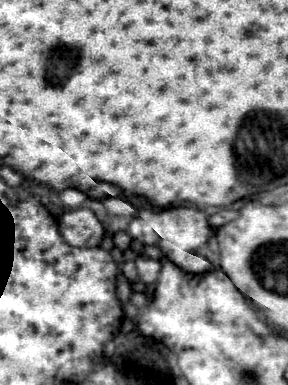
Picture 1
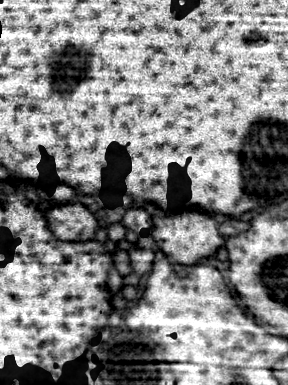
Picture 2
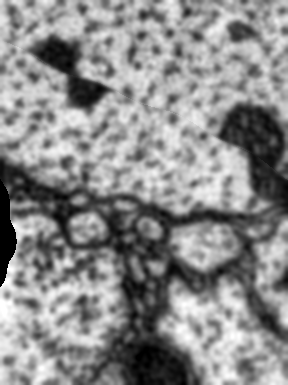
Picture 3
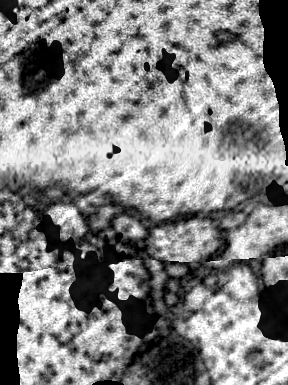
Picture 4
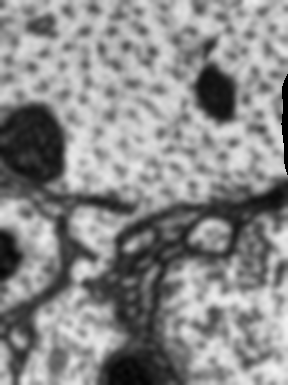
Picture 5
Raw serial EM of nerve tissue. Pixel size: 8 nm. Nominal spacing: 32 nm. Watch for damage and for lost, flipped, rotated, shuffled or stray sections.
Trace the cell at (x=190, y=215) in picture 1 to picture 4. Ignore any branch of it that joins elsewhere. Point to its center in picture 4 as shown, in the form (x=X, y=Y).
(x=181, y=246)

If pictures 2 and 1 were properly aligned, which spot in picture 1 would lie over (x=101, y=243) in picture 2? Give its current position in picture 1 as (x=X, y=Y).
(x=108, y=251)

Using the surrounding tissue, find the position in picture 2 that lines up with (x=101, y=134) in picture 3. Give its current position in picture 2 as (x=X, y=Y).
(x=78, y=125)

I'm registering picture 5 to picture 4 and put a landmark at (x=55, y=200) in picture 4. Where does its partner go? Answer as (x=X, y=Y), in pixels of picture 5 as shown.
(x=222, y=213)

